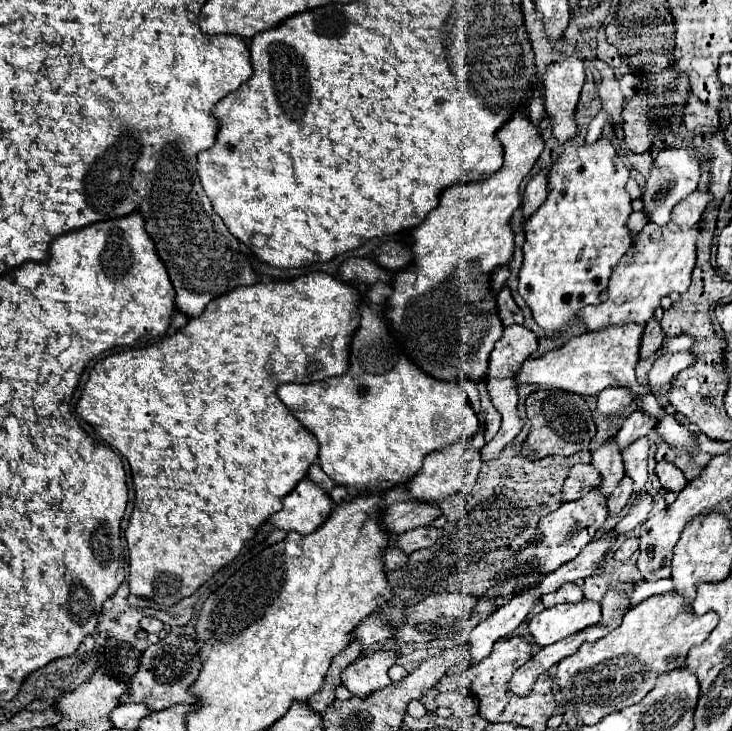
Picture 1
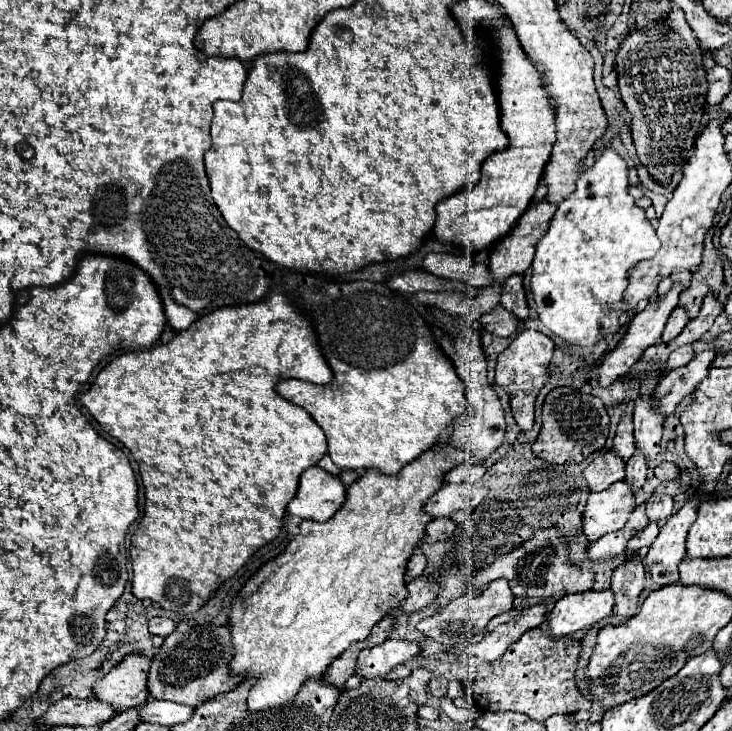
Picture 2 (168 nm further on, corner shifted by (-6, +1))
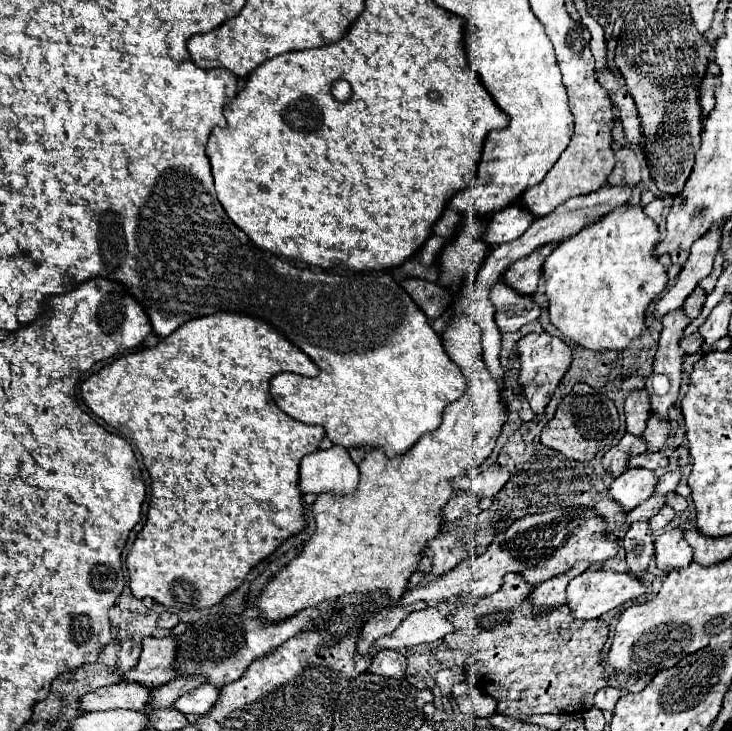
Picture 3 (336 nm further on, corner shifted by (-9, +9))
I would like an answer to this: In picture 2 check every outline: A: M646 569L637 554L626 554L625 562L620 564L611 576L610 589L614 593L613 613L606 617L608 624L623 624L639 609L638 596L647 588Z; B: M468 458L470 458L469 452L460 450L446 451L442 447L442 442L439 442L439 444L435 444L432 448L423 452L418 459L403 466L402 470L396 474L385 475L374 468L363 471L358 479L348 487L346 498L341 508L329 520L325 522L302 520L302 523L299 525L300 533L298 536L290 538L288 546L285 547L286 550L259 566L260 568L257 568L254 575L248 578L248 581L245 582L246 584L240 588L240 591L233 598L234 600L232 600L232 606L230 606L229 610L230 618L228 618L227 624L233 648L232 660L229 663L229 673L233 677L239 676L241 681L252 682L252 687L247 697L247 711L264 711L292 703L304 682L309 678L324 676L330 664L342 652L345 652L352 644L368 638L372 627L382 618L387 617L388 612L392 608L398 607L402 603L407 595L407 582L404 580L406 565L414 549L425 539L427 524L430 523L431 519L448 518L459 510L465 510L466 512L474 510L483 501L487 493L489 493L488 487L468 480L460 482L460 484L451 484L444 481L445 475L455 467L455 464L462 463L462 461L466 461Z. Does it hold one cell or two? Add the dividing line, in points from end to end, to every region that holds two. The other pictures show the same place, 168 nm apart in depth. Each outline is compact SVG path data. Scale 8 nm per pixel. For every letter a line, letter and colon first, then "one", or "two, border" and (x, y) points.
A: one
B: two, border (445, 482), (423, 504), (422, 509), (431, 518)

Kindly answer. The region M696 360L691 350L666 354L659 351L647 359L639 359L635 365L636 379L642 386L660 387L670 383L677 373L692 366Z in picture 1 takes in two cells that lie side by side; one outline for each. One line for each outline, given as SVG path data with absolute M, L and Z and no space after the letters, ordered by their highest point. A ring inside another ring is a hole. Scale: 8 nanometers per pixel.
M691 350L679 351L676 353L661 354L656 358L655 363L648 373L648 387L660 387L662 384L670 383L674 380L677 373L684 371L692 366L697 358L692 354Z
M662 351L656 352L656 354L652 354L651 357L648 357L647 359L639 359L638 363L635 365L635 374L636 379L639 384L642 386L649 386L648 381L648 373L650 372L650 368L652 368L652 365L655 363L656 358L659 358L661 356Z

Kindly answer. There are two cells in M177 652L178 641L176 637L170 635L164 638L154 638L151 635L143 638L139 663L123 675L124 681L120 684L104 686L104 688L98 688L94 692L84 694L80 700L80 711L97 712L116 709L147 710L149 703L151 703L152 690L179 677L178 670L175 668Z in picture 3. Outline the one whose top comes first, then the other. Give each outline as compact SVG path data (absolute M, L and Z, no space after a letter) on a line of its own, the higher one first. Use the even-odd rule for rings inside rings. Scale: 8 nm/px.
M165 636L143 638L139 663L123 675L126 682L138 682L150 688L156 688L179 677L175 668L178 652L176 637Z
M122 681L84 694L80 700L81 712L97 712L116 709L145 711L151 703L154 688L138 682Z

